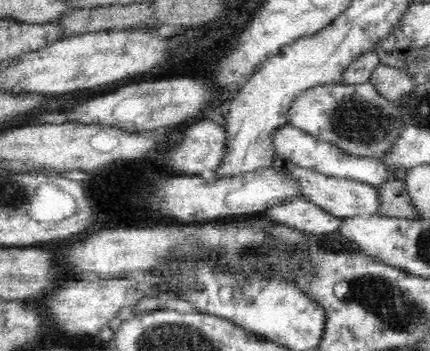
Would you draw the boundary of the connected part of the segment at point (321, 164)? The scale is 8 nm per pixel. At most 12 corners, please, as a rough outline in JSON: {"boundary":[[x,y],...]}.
{"boundary":[[288,122],[273,131],[277,157],[374,187],[375,158],[347,154]]}

